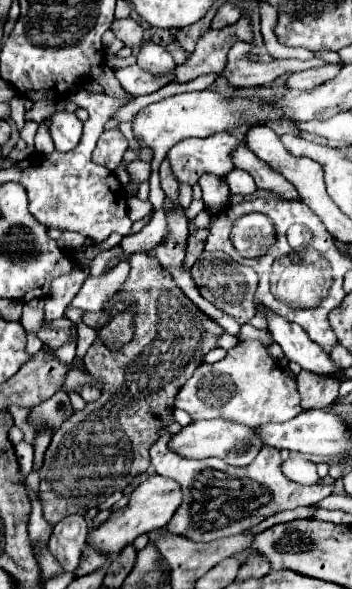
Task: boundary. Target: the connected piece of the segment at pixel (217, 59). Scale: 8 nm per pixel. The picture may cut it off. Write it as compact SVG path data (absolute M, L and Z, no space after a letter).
M242 17L232 27L206 31L198 39L194 53L188 57L188 63L178 65L174 69L176 81L184 83L204 73L220 73L226 67L226 55L230 47L236 41L250 41L250 39L252 39L252 25L246 17Z

